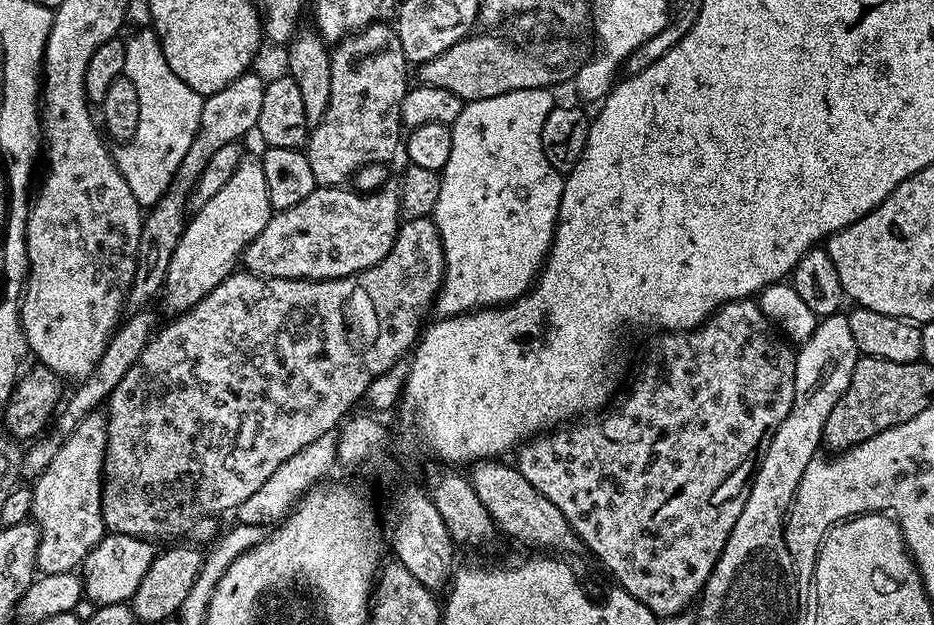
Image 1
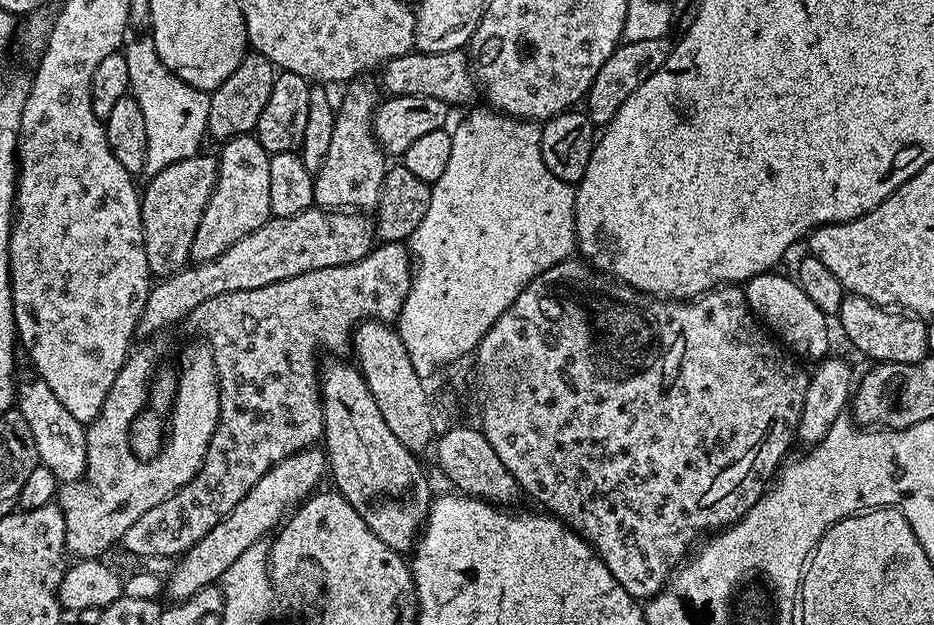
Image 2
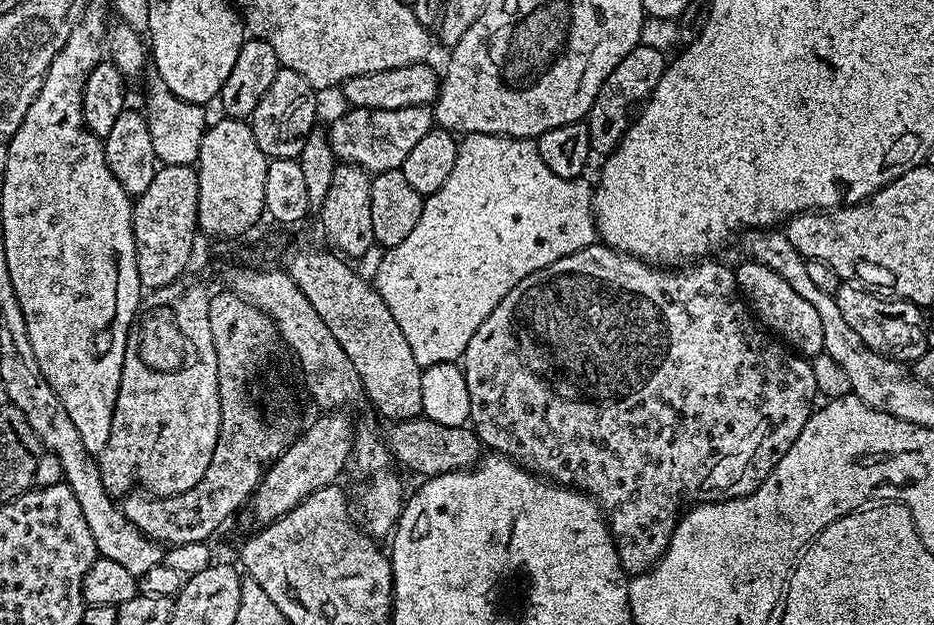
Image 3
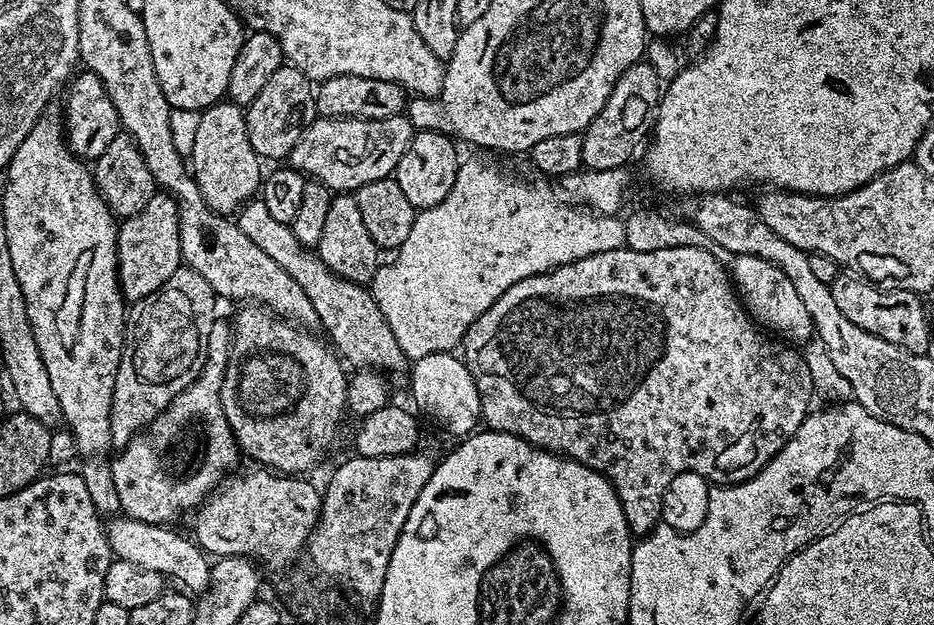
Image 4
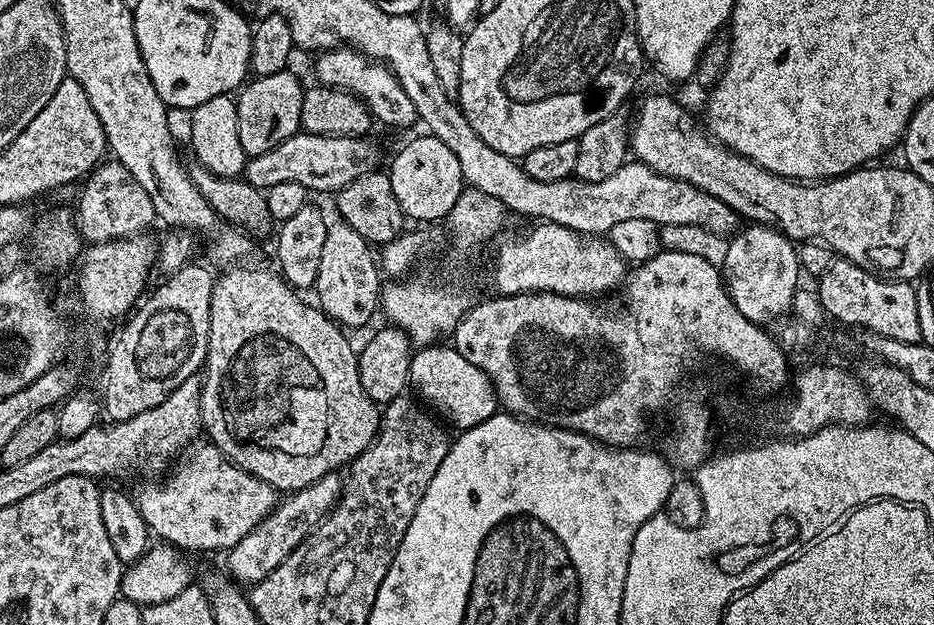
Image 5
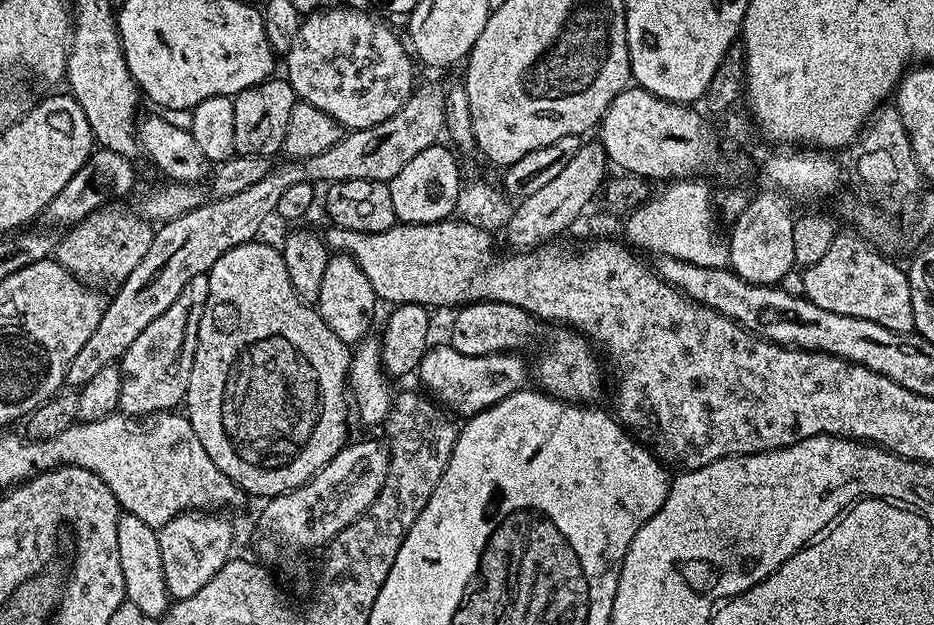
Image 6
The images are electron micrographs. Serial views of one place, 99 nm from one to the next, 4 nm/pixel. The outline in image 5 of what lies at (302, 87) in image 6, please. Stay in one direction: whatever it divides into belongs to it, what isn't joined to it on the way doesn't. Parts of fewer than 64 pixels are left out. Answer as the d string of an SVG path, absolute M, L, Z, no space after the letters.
M350 46L328 49L327 52L321 53L315 60L317 60L316 74L319 78L317 81L325 87L340 88L355 94L367 106L373 119L378 118L382 123L394 128L408 128L419 121L414 102L407 97L406 90L403 90L396 76L389 70L387 65L381 64L381 62L372 59L362 52L357 52Z

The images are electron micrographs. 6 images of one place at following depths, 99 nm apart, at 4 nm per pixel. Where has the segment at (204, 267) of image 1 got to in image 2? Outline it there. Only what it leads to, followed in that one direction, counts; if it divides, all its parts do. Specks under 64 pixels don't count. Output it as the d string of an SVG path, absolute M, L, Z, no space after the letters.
M252 134L223 141L221 148L224 149L218 152L220 169L216 185L194 234L192 260L196 262L218 258L218 254L234 246L234 242L246 238L246 234L261 228L272 216L269 152Z

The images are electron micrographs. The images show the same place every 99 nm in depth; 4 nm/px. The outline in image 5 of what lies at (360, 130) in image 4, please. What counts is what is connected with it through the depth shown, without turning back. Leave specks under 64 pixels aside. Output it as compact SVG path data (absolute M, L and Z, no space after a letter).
M306 131L286 138L274 150L266 150L266 154L251 157L245 163L243 179L250 186L267 190L270 186L278 186L278 182L298 182L309 193L329 192L335 194L354 178L373 171L380 160L380 148L372 138L363 136L319 136Z

